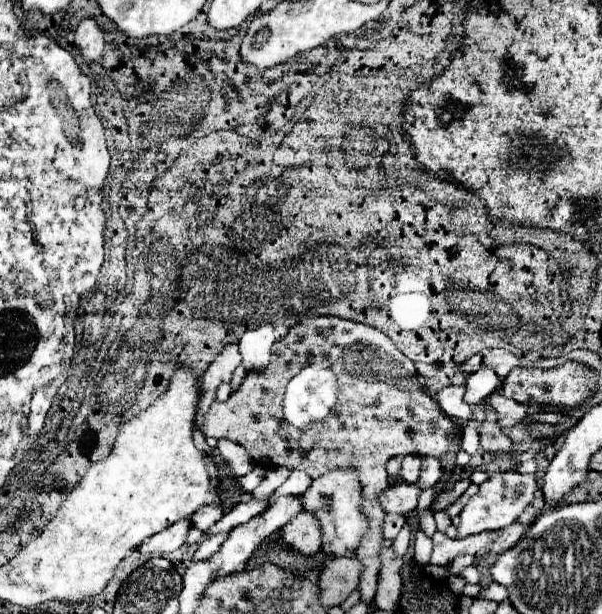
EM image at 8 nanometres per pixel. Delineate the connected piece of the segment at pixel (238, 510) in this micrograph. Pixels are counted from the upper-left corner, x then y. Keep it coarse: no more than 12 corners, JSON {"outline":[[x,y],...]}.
{"outline":[[267,500],[239,502],[205,534],[227,534],[261,514]]}

